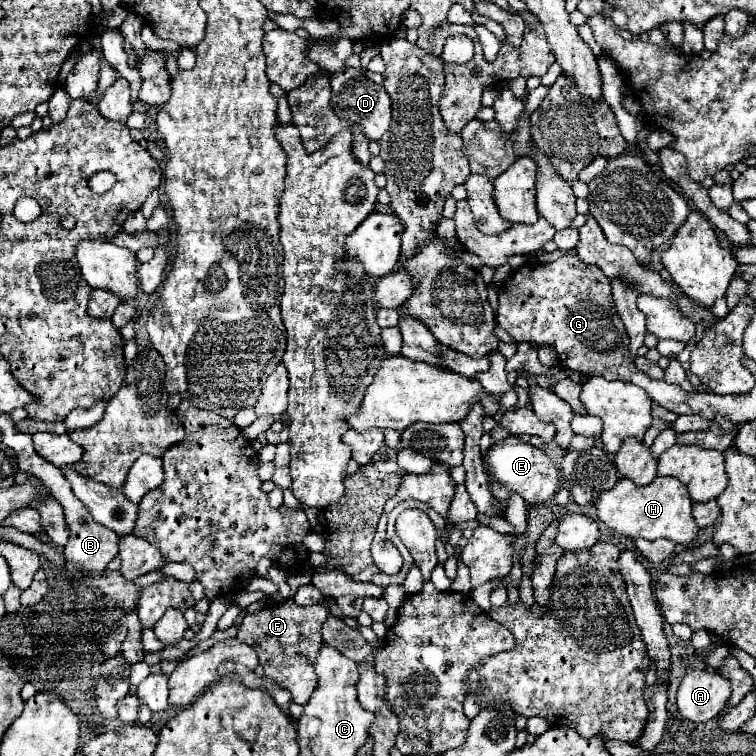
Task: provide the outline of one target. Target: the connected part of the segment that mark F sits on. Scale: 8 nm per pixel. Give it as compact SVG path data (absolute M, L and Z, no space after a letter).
M287 599L281 605L275 603L263 607L261 611L247 613L243 625L237 631L237 639L255 649L269 679L287 689L295 703L305 705L317 687L315 659L319 655L319 647L323 647L321 627L327 617L329 611L325 605L299 607L293 599Z

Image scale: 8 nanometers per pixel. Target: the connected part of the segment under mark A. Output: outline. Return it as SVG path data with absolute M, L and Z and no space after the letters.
M691 671L683 677L677 691L679 713L695 723L705 723L723 713L731 695L727 679L719 673Z

